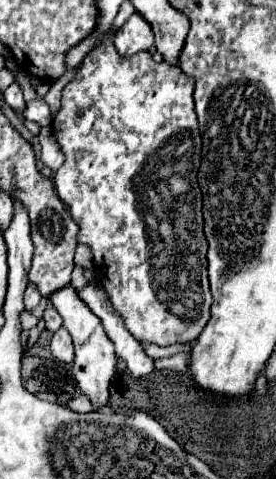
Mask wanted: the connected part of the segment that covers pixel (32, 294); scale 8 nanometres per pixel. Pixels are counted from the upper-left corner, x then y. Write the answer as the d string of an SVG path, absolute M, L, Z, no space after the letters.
M29 283L29 285L27 285L27 289L25 289L25 309L27 309L27 311L31 311L33 307L37 307L39 299L41 299L41 295L39 295L37 287L35 287L33 283Z

